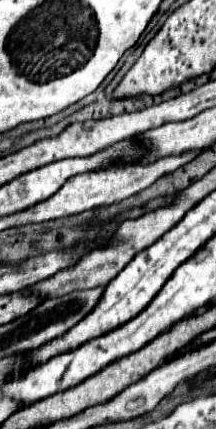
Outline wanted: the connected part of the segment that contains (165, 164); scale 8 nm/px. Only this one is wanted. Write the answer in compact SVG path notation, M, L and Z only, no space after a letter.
M196 151L196 153L184 153L184 155L170 155L170 157L166 157L166 159L158 159L158 161L148 163L148 165L130 165L130 167L124 167L124 169L108 169L108 171L94 171L94 173L82 173L82 175L76 175L76 177L68 179L68 181L66 181L66 183L64 183L64 185L62 185L52 197L48 197L46 201L42 201L42 203L30 207L28 211L18 213L18 225L20 225L20 223L32 223L32 221L48 221L48 219L66 217L66 215L76 215L76 213L88 211L88 209L98 209L98 207L104 207L104 205L120 203L122 199L126 199L126 197L130 197L130 195L134 195L134 193L138 193L138 191L142 191L142 189L146 189L146 187L148 187L150 183L154 183L160 175L172 173L172 171L176 171L178 167L182 167L184 163L192 161L198 153L200 153L200 151Z

